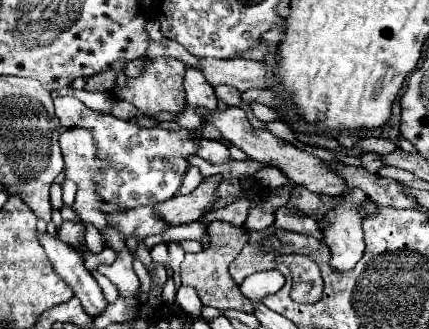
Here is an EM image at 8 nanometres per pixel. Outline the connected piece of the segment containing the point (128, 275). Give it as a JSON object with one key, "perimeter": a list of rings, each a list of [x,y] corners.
{"perimeter":[[[109,233],[109,247],[113,247],[117,251],[117,261],[113,265],[99,265],[97,271],[101,275],[105,275],[115,287],[121,287],[121,297],[125,299],[127,307],[141,305],[141,301],[139,301],[141,283],[133,269],[133,255],[129,253],[125,241],[117,241],[117,237],[113,237],[113,233]]]}

